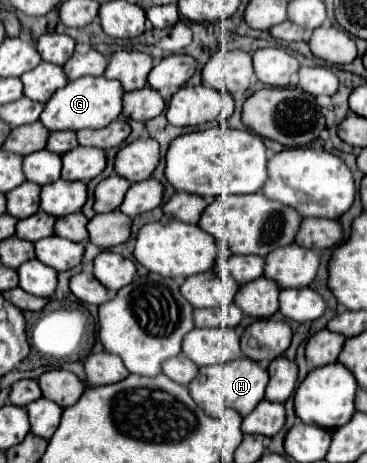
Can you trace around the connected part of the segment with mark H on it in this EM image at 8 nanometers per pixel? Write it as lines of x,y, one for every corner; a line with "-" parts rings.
241,357
235,361
223,363
223,365
199,367
197,377
187,385
187,389
189,389
189,395
193,397
193,401
211,417
217,417
217,413
221,411
221,403
225,403
227,407
235,409
241,417
245,417
265,397
267,381
269,381
269,375
259,363
253,363
251,359

